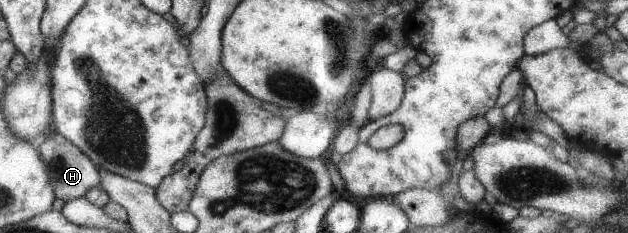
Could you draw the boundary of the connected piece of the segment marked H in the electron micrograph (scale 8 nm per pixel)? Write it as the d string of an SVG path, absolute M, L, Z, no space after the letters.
M50 133L36 143L40 159L48 170L49 182L55 190L55 196L68 202L70 200L85 197L91 189L100 187L98 168L92 160L79 150L70 140L57 133Z

